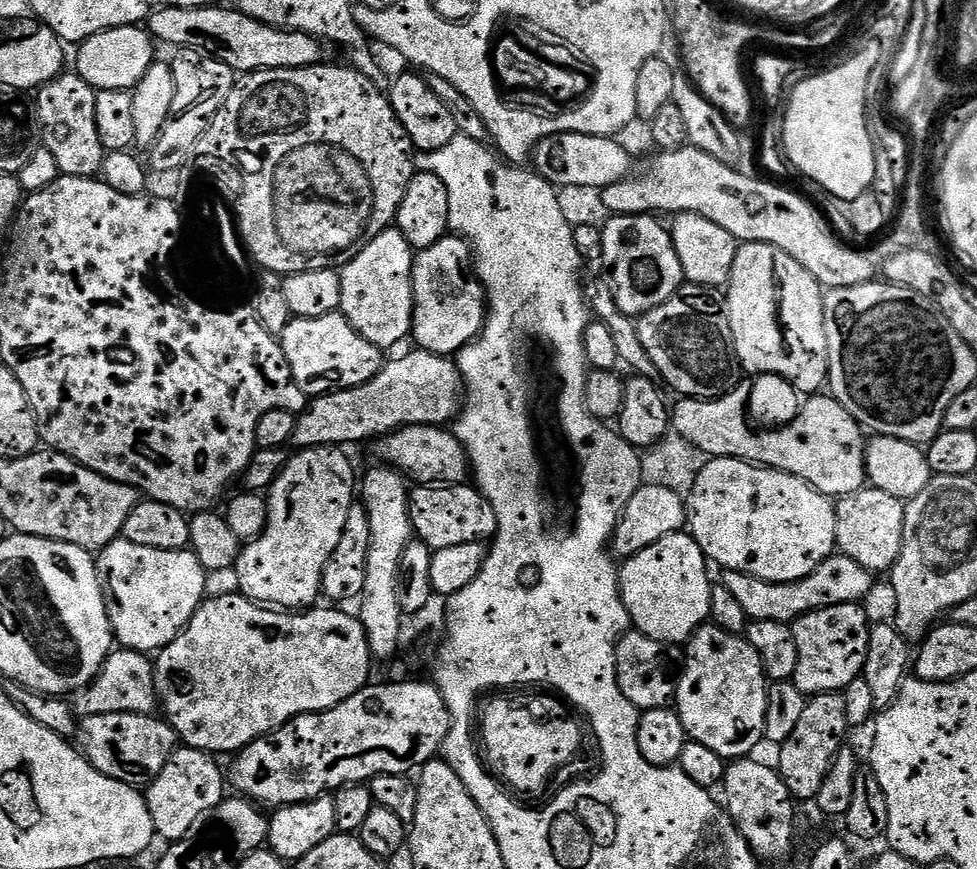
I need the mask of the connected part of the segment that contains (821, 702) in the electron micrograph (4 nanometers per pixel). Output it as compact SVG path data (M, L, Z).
M825 692L822 696L814 696L808 700L794 734L790 734L790 738L786 738L786 742L778 748L780 777L782 782L786 782L790 794L797 801L815 801L818 790L822 787L822 781L826 778L826 770L830 770L830 762L834 762L838 750L845 747L844 735L848 731L850 725L846 718L846 702L843 695Z

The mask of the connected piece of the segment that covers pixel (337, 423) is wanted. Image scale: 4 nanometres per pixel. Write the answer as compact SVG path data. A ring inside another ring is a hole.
M423 350L411 351L397 360L389 359L380 373L362 386L343 388L309 399L308 407L297 415L291 443L297 444L295 447L300 450L348 446L344 444L360 444L363 440L372 442L406 426L444 426L455 421L462 408L462 381L455 359Z

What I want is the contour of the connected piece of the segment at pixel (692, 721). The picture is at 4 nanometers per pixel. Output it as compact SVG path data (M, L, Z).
M708 622L687 641L687 648L688 657L684 660L684 668L682 664L674 697L674 710L680 715L685 737L714 750L714 754L724 757L728 762L751 757L755 753L752 751L764 740L766 698L770 683L754 646L750 646L743 635L727 632L717 624Z

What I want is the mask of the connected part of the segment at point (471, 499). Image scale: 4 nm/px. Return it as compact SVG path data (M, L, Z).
M468 482L413 487L408 494L408 513L412 519L413 533L433 550L446 546L462 546L466 542L487 541L495 537L498 527L496 511L479 488Z

